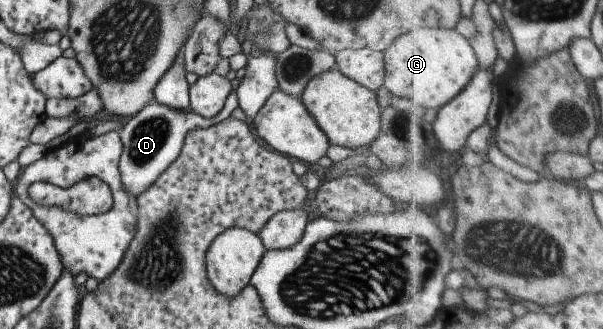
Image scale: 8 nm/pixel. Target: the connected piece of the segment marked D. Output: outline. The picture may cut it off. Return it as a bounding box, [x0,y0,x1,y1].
[118,78,241,202]

